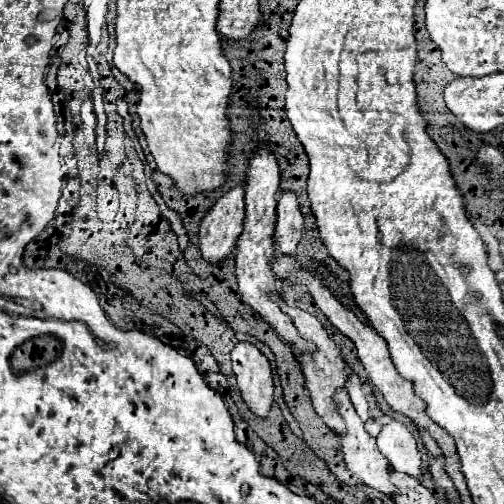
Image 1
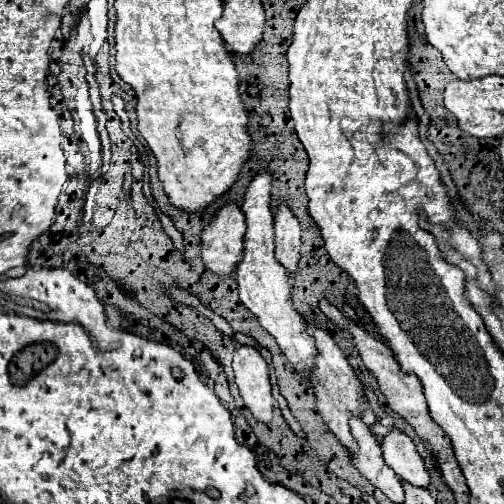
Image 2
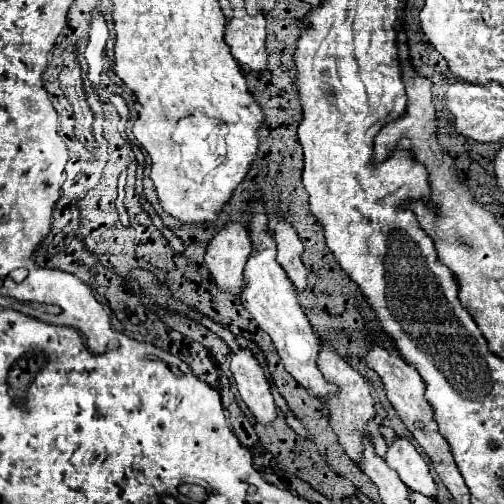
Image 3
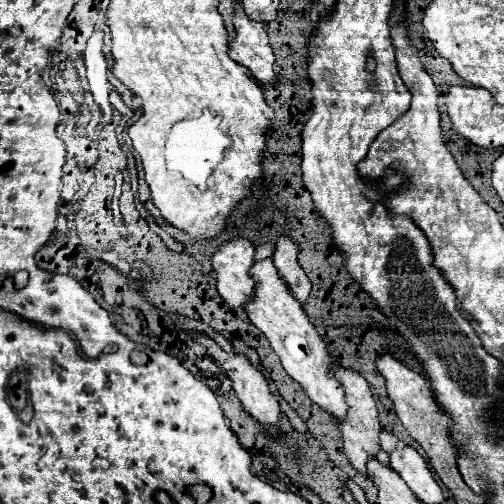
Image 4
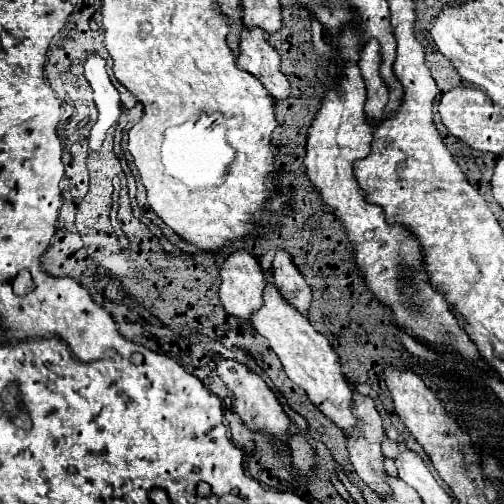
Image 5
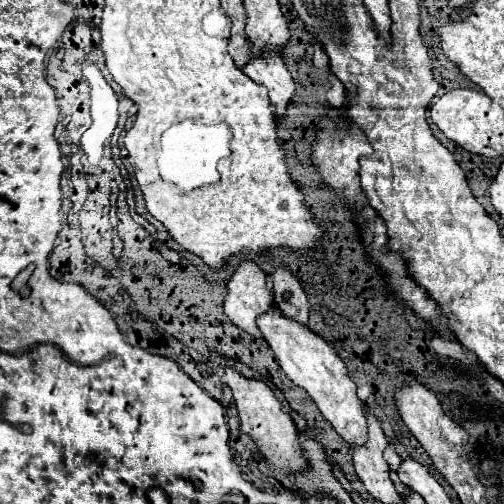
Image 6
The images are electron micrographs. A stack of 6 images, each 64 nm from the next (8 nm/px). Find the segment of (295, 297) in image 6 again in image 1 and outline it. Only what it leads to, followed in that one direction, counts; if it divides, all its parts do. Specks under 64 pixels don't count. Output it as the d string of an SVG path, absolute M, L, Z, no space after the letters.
M280 190L276 216L278 216L276 234L274 234L276 248L280 254L294 254L296 244L300 242L304 232L304 214L292 190Z

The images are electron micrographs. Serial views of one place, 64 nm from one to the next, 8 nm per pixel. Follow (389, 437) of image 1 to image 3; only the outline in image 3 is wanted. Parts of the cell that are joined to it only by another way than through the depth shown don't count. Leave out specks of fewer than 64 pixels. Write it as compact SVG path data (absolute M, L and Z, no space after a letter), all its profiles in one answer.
M396 438L388 452L386 452L386 464L398 472L400 480L416 492L422 492L426 496L436 496L436 484L430 476L426 460L420 456L420 452L406 440Z

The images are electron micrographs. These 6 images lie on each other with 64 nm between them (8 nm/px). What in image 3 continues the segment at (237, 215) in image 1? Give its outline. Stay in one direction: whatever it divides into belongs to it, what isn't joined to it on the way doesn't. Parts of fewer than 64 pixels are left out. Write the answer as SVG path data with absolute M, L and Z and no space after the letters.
M230 220L208 242L204 262L216 284L228 294L238 296L244 286L242 270L248 256L250 256L248 230L240 222Z

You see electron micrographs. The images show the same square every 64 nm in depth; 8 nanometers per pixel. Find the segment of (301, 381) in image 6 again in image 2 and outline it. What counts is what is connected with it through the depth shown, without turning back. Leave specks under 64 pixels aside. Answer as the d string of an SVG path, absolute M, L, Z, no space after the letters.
M262 166L254 174L242 204L248 230L244 234L242 260L236 266L238 294L240 294L240 302L258 318L264 330L268 330L276 338L280 350L288 356L288 360L298 370L298 374L302 378L308 378L316 358L316 344L312 336L304 332L302 316L290 306L288 274L286 274L286 268L274 256L274 214L270 208L270 200L272 200L270 194L272 194L272 172L268 170L268 166Z

